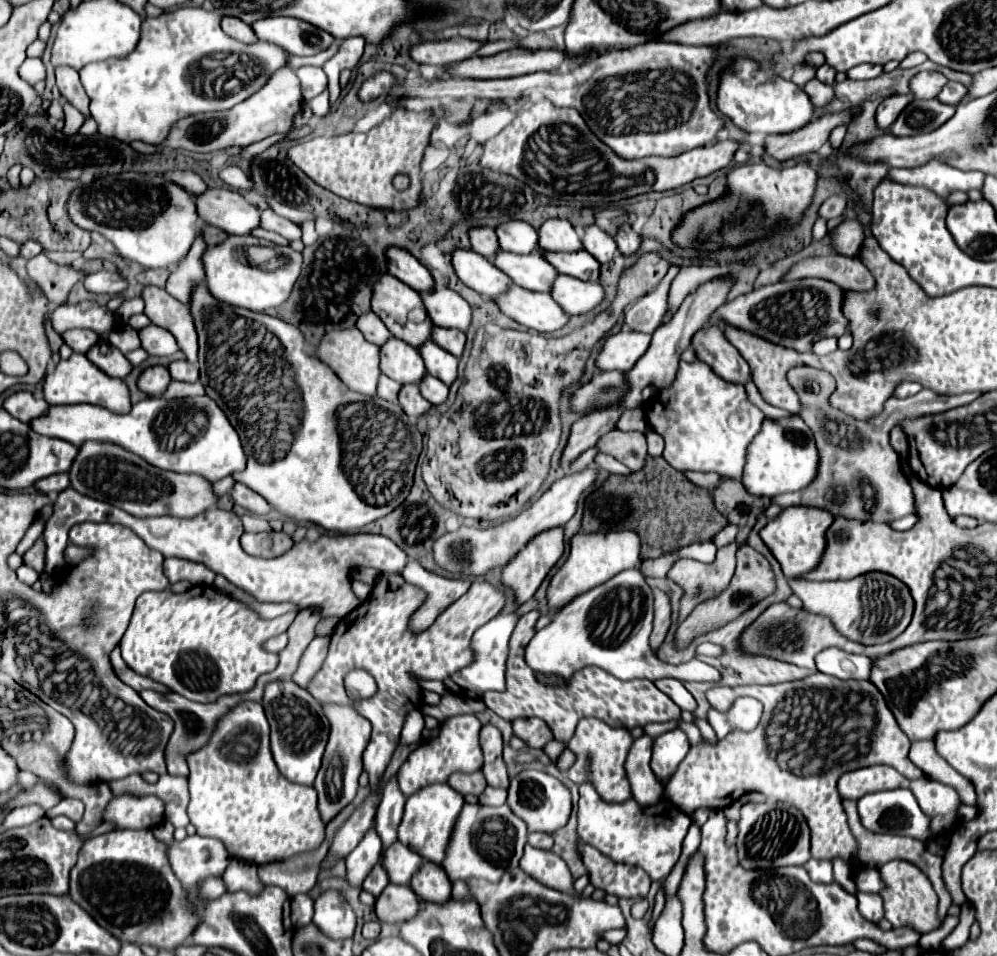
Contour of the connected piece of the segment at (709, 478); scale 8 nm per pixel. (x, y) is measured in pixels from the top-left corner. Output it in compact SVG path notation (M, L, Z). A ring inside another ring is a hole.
M686 473L686 477L708 491L714 491L722 481L722 477L718 477L716 473Z

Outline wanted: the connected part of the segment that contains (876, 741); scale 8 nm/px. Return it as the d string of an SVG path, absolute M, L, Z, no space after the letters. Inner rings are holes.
M814 673L792 683L764 687L716 685L706 692L708 703L720 713L726 713L738 697L758 699L764 705L764 717L752 731L734 729L716 745L704 741L700 747L690 749L686 759L678 765L678 771L672 775L670 785L664 789L664 795L686 815L698 807L724 809L748 791L760 791L766 797L790 803L802 811L812 831L814 859L832 859L834 855L842 855L854 865L854 869L858 867L856 841L848 829L842 799L858 801L866 793L904 787L914 793L920 809L930 817L930 831L954 831L960 825L958 807L962 801L956 789L922 777L922 771L910 763L910 741L898 727L888 705L884 705L884 695L870 681L842 681L832 675ZM784 753L788 753L786 765L780 765L778 761Z

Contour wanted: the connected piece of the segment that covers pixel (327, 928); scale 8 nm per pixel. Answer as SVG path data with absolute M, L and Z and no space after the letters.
M326 889L314 901L314 923L332 939L352 937L356 913L338 889Z

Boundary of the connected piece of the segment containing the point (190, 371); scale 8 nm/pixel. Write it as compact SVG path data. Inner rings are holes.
M174 361L170 363L170 375L174 381L198 381L198 365L190 365L188 361Z

